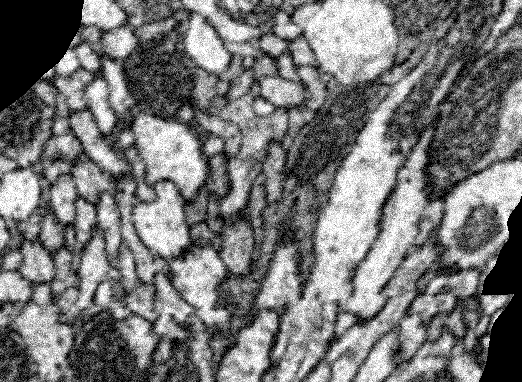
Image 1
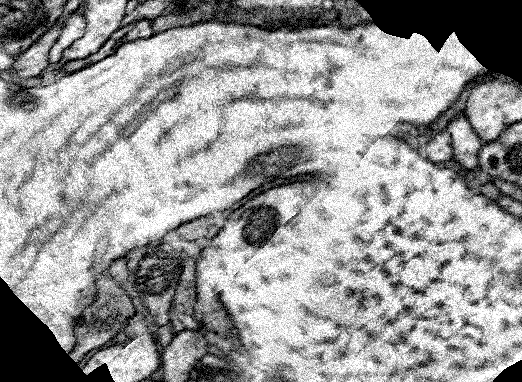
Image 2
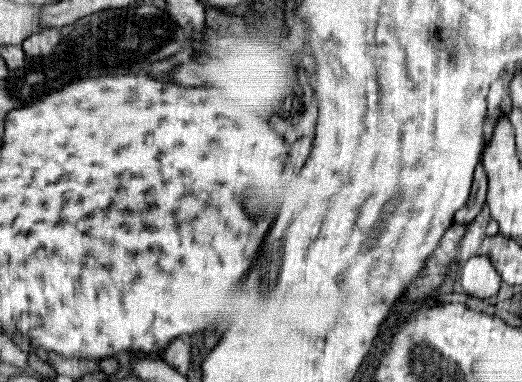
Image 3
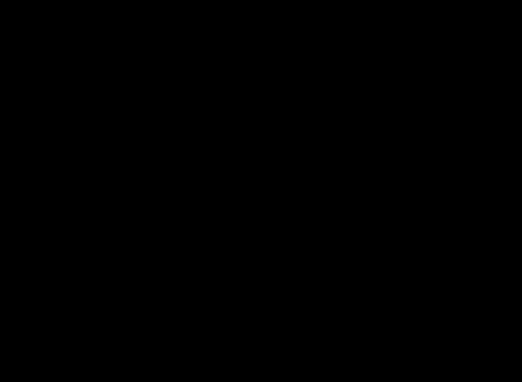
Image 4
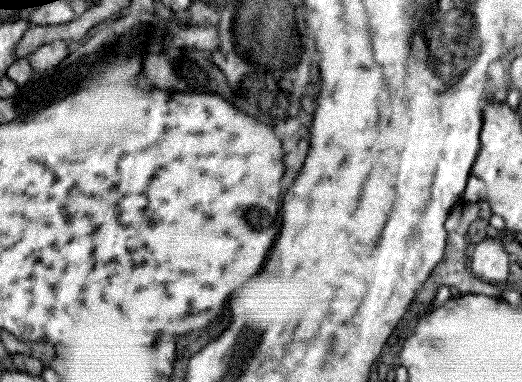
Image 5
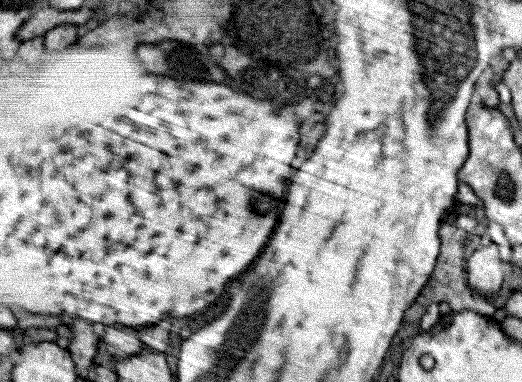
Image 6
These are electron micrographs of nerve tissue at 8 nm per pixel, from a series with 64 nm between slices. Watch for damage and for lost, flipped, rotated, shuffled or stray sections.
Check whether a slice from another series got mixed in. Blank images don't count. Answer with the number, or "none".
1

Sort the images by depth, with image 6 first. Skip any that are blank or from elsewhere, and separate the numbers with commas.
6, 5, 3, 2

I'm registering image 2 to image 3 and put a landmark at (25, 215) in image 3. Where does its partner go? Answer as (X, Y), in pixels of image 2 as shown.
(450, 332)

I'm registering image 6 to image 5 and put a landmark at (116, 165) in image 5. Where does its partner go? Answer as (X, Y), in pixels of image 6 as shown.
(121, 141)

